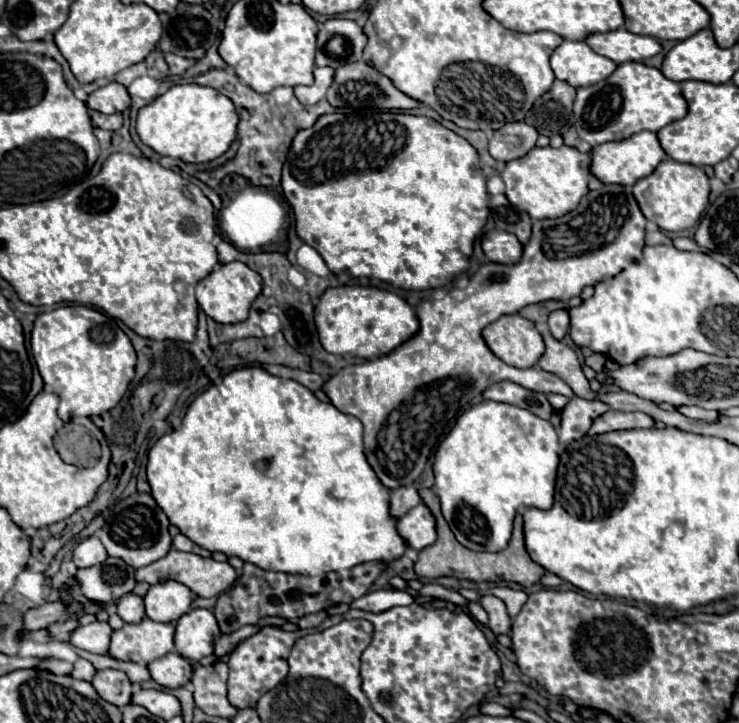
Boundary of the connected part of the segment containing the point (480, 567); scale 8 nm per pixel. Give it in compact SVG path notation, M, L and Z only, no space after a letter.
M421 487L419 493L421 493L423 503L431 509L431 513L437 519L437 541L433 545L421 549L419 551L419 557L415 561L415 573L419 577L435 579L435 577L453 575L457 579L469 579L469 581L475 581L475 583L479 583L479 581L491 581L491 583L513 581L513 583L519 583L523 587L533 587L545 575L545 569L541 565L537 565L529 557L529 553L525 549L525 541L523 541L523 519L521 519L521 515L517 515L517 519L515 519L513 537L511 537L509 547L505 551L499 551L499 553L475 553L475 551L469 551L467 547L463 547L461 543L457 543L453 531L449 529L449 525L445 523L445 519L441 515L441 507L439 507L437 495L431 489L425 489L425 487Z

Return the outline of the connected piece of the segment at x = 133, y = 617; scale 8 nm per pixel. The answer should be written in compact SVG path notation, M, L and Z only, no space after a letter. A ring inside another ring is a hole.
M127 593L117 603L117 615L125 623L139 623L145 617L145 605L143 599L135 593Z

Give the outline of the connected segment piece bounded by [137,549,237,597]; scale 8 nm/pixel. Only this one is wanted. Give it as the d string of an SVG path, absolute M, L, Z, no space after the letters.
M171 549L169 555L165 555L157 563L151 563L149 567L137 569L137 581L145 581L149 585L155 585L155 583L161 583L167 579L173 579L173 581L187 585L199 597L217 597L217 595L225 593L235 583L237 573L229 563L219 563L219 561L213 561L211 557L201 557L195 553L183 553L177 549Z

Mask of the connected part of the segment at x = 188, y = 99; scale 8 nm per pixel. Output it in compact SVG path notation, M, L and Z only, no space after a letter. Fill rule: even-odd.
M173 85L167 93L139 109L137 135L159 155L185 163L207 163L221 157L237 137L239 117L231 99L211 87Z

